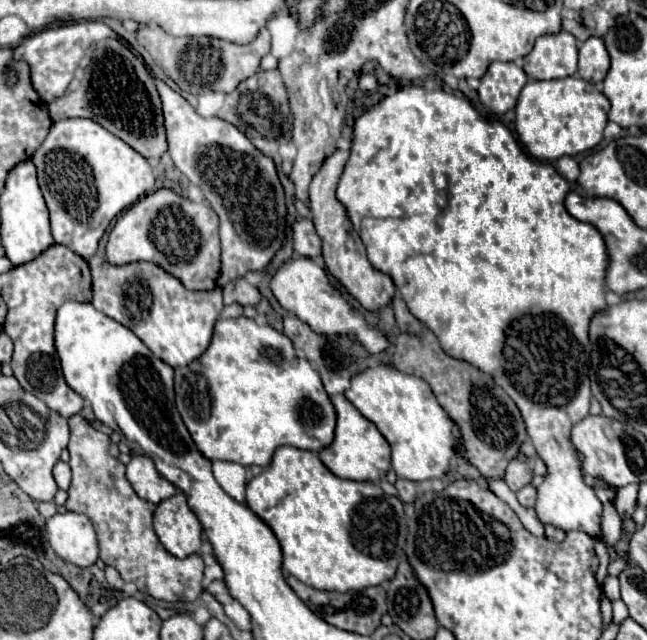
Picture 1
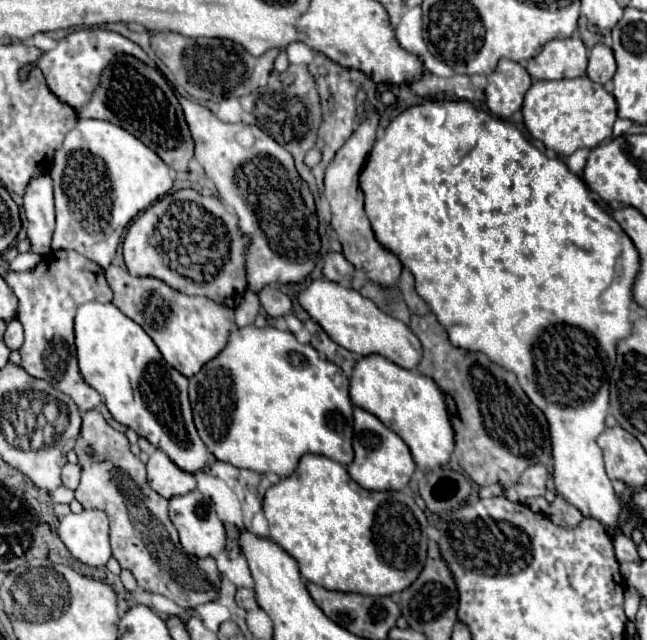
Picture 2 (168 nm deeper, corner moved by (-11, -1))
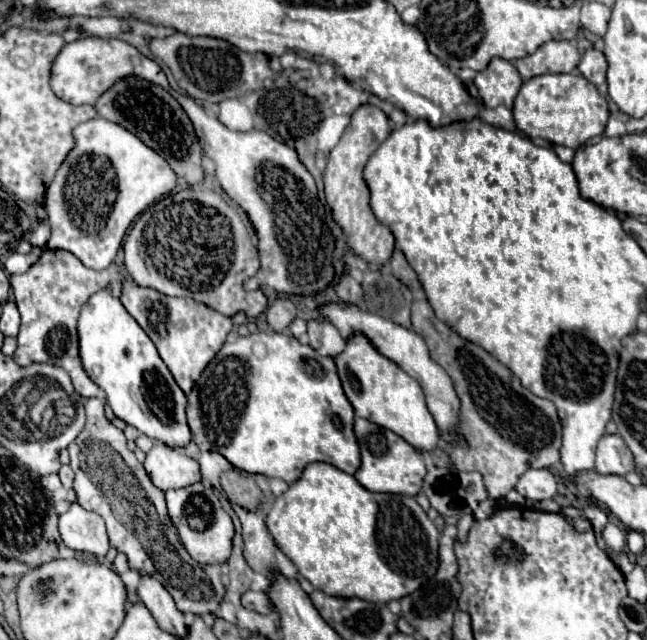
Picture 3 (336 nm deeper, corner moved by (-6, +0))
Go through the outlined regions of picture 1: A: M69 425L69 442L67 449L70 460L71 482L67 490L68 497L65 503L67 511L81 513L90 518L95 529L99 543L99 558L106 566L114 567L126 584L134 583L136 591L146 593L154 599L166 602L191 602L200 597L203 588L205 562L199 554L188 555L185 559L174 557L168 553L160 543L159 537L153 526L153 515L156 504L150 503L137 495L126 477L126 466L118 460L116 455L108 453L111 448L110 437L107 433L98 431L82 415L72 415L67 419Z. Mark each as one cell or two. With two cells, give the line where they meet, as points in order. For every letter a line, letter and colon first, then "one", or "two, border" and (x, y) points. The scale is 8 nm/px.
A: one

